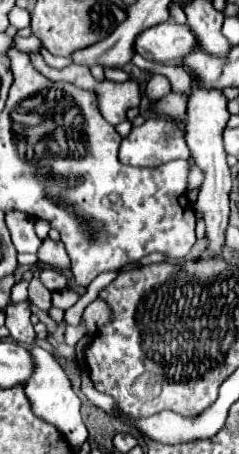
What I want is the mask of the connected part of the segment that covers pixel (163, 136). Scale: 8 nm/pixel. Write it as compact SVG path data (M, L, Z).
M150 117L144 121L144 125L134 127L128 137L122 139L120 145L120 161L134 167L158 167L162 163L168 163L172 159L188 159L190 149L186 145L186 133L184 123L178 123L176 119L168 117Z

